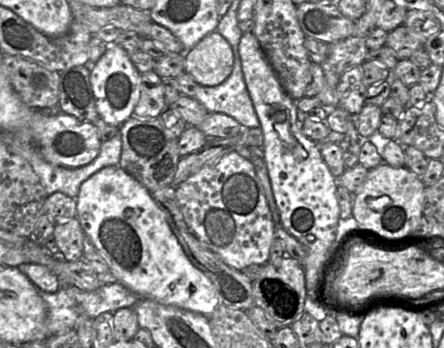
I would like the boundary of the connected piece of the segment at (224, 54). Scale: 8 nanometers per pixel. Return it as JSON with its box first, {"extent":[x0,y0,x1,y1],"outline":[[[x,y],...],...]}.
{"extent":[184,32,233,86],"outline":[[[217,32],[202,38],[193,48],[184,52],[184,71],[201,86],[217,86],[227,79],[233,68],[233,51],[227,40]]]}

